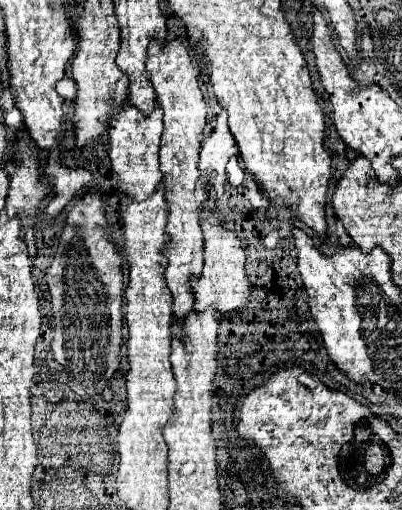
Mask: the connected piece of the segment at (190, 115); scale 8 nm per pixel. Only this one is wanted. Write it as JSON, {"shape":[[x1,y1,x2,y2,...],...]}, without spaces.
{"shape":[[179,40,165,42,165,46,149,44,147,50,147,76,155,88,157,102,163,108,163,136,161,136,161,172,167,194,167,228,169,242,163,246,167,254,165,280,173,296,171,312,179,324,193,310,193,288,191,278,201,278,203,268,203,230,199,218,199,204,195,200,195,184,199,180,199,152,201,152,201,134,207,118,207,104,199,90,199,72,201,64,193,62,189,48]]}

